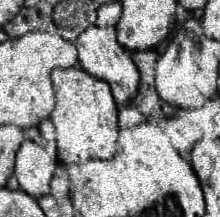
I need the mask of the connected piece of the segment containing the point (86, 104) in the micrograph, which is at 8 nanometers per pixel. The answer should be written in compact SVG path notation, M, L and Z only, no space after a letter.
M77 65L69 69L55 69L51 79L57 93L57 105L51 113L51 121L55 125L59 161L69 165L85 163L89 159L111 159L115 155L115 141L119 135L119 105L111 95L109 83L95 79Z

